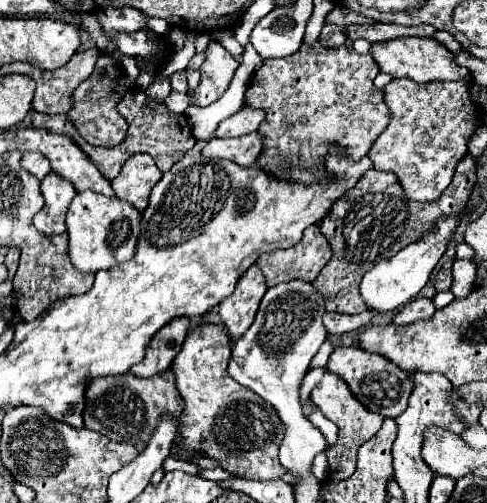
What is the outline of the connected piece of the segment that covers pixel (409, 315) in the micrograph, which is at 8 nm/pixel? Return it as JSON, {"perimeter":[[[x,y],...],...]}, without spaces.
{"perimeter":[[[422,297],[422,299],[414,299],[414,301],[406,303],[404,309],[394,315],[392,323],[398,325],[398,327],[408,327],[408,325],[412,325],[416,321],[428,321],[428,319],[432,319],[434,313],[436,313],[436,309],[434,309],[432,301],[426,299],[426,297]]]}

